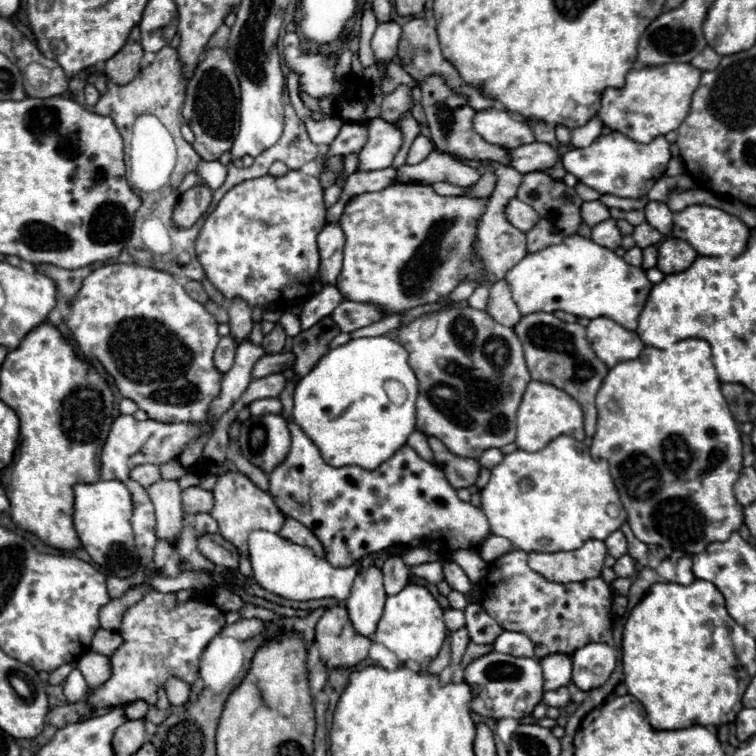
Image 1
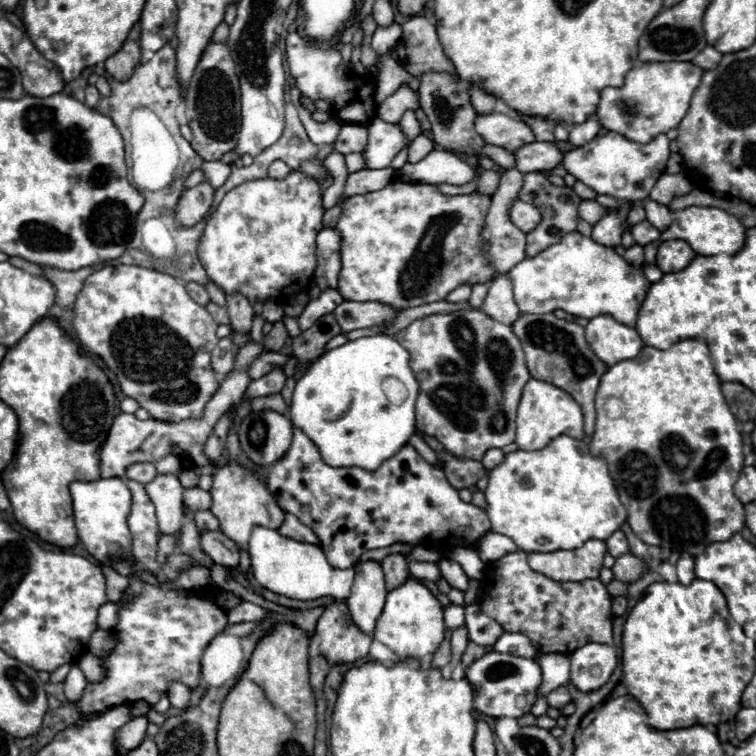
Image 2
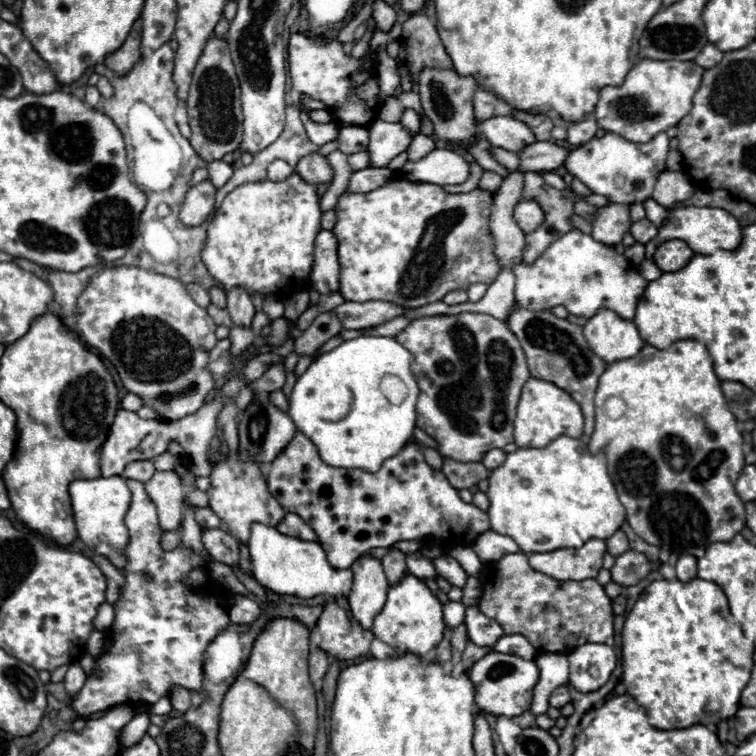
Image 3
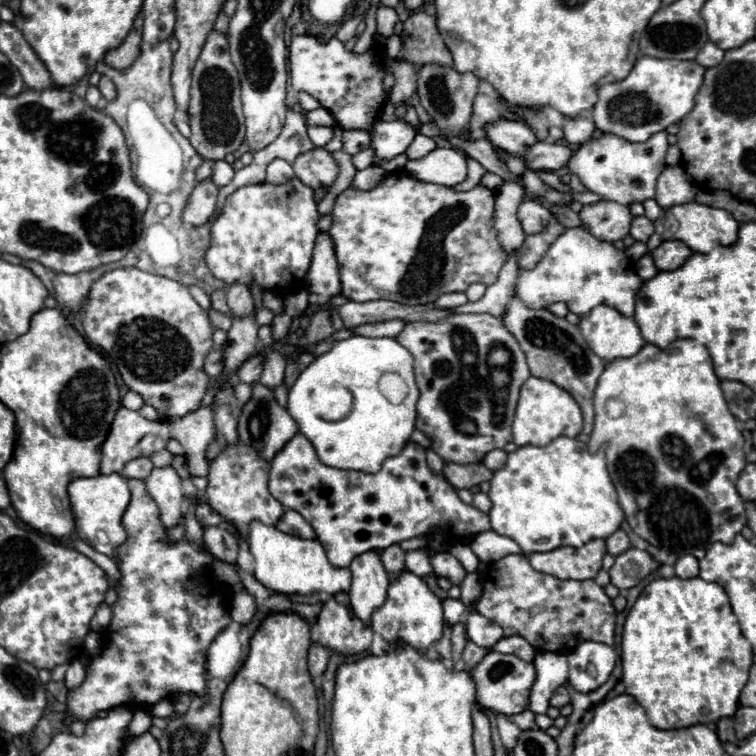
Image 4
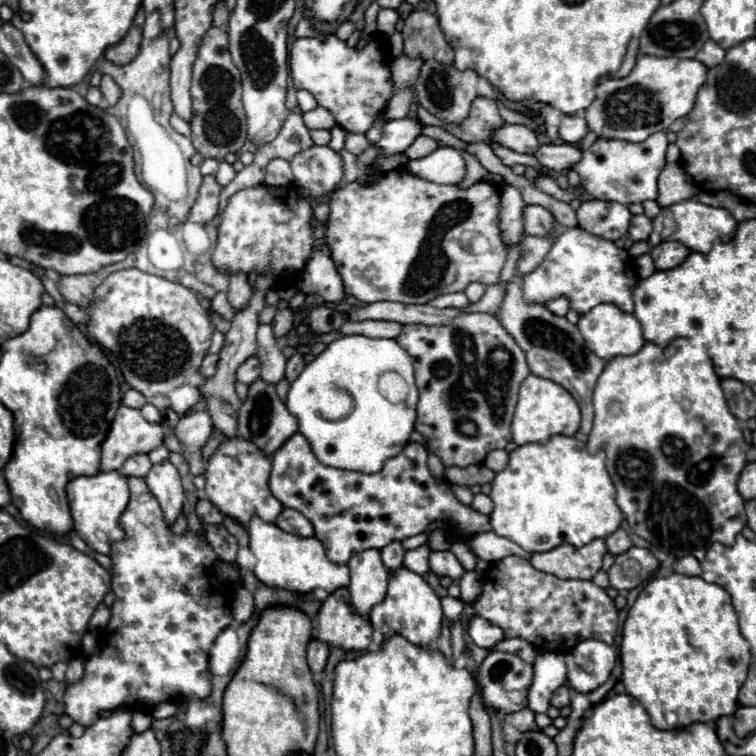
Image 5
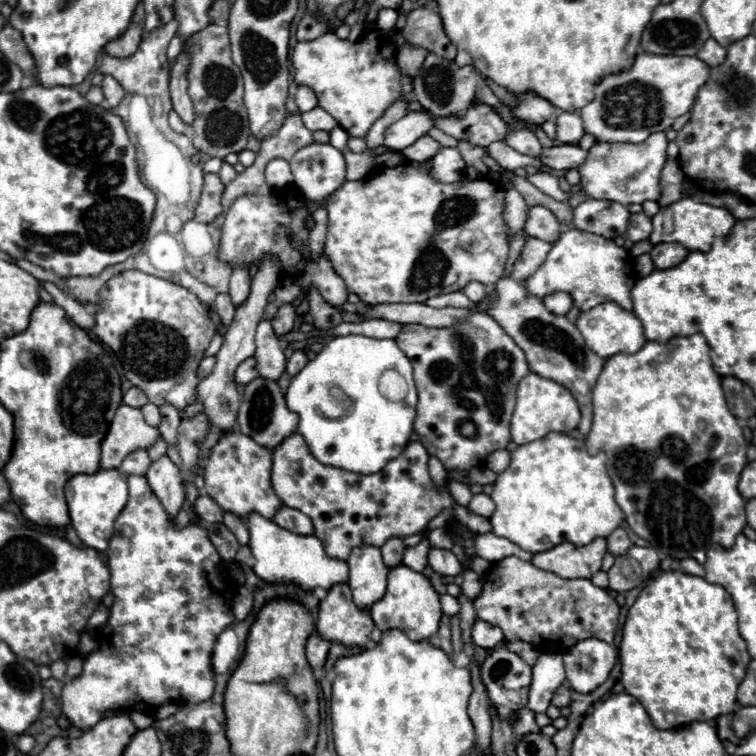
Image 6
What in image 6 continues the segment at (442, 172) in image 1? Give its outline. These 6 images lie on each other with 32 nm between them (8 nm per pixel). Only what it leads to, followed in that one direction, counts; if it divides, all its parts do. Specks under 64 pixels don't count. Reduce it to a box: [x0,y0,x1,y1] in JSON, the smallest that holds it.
[422,148,464,182]

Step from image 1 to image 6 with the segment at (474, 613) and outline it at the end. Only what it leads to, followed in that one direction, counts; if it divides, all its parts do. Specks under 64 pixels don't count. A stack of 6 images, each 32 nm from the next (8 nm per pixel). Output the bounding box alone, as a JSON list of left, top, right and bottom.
[472,620,504,650]

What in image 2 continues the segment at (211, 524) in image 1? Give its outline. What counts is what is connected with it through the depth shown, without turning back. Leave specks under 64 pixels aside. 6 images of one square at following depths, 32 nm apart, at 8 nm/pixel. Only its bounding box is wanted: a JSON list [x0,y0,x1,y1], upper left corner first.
[194,510,220,532]

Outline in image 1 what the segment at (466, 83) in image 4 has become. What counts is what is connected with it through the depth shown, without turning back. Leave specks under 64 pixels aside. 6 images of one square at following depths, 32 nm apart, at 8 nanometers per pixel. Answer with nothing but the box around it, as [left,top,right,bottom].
[420,76,512,166]

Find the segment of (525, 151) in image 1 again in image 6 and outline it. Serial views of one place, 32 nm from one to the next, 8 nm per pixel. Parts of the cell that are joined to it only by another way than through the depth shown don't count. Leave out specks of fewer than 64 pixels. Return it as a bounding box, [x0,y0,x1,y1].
[540,144,588,170]

